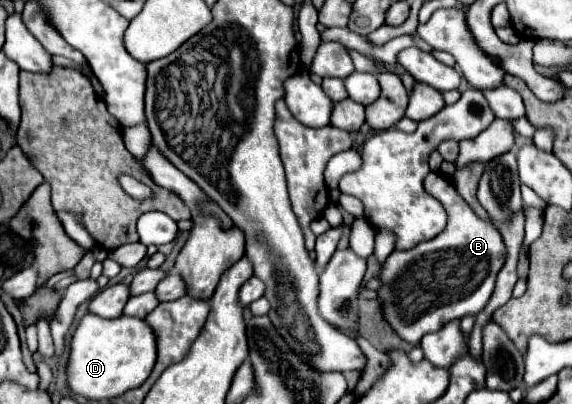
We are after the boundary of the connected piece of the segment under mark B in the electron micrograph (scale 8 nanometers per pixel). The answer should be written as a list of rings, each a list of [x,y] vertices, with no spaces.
[[[431,172],[423,186],[443,204],[447,228],[433,240],[421,242],[411,250],[393,250],[377,274],[381,280],[377,300],[381,302],[383,318],[411,346],[417,346],[425,334],[441,330],[451,320],[481,312],[493,294],[497,272],[505,262],[505,246],[499,230],[491,222],[481,220],[465,204],[457,190],[453,190],[451,180],[439,176],[439,172]]]

